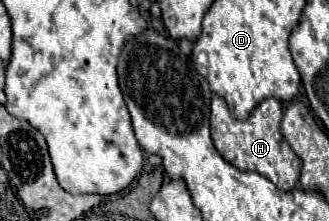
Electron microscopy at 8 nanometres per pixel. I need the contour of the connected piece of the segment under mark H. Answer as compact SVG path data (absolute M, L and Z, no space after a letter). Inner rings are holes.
M212 95L212 115L210 115L210 129L212 129L212 141L218 153L232 163L234 167L242 171L256 171L264 177L268 177L278 189L290 191L298 185L300 157L292 151L292 147L286 143L286 139L280 133L280 121L282 121L282 103L278 99L264 99L254 111L248 115L248 119L238 121L230 115L226 101L222 97Z

